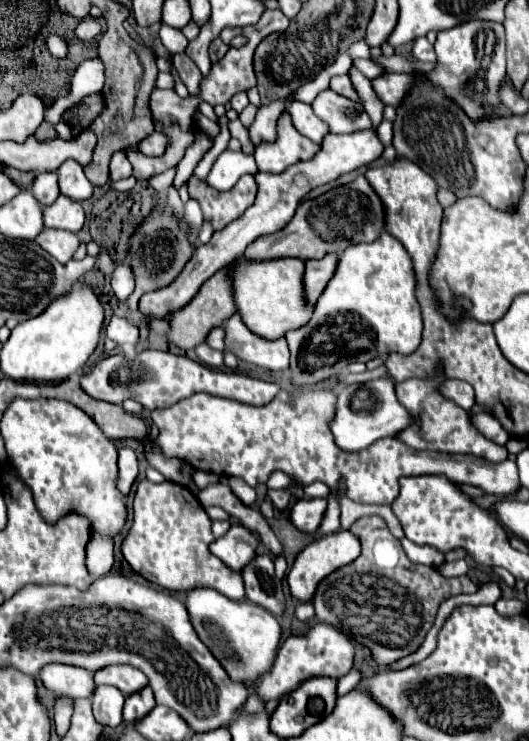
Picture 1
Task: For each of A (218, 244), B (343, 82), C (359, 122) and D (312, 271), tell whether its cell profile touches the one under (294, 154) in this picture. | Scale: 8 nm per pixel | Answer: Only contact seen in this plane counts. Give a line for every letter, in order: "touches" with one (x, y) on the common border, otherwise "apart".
A: touches (291, 165)
B: apart
C: apart
D: apart

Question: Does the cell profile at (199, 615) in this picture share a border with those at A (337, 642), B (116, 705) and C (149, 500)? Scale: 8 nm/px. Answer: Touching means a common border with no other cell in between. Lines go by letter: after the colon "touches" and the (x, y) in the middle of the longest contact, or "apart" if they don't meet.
A: touches (271, 668)
B: apart
C: touches (218, 592)

